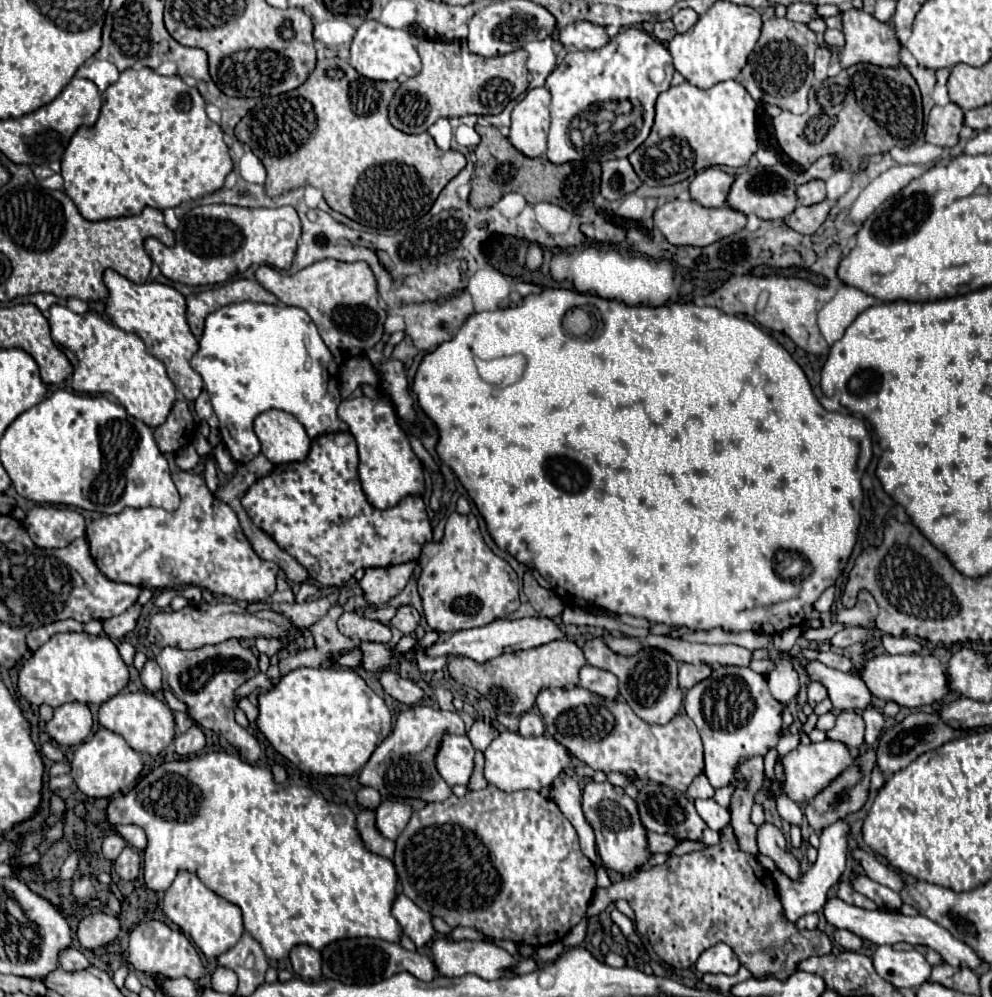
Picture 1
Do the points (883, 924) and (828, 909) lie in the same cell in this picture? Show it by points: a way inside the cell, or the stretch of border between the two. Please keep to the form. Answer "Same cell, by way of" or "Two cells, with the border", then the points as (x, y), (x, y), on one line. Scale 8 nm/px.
Same cell, by way of (877, 930)

